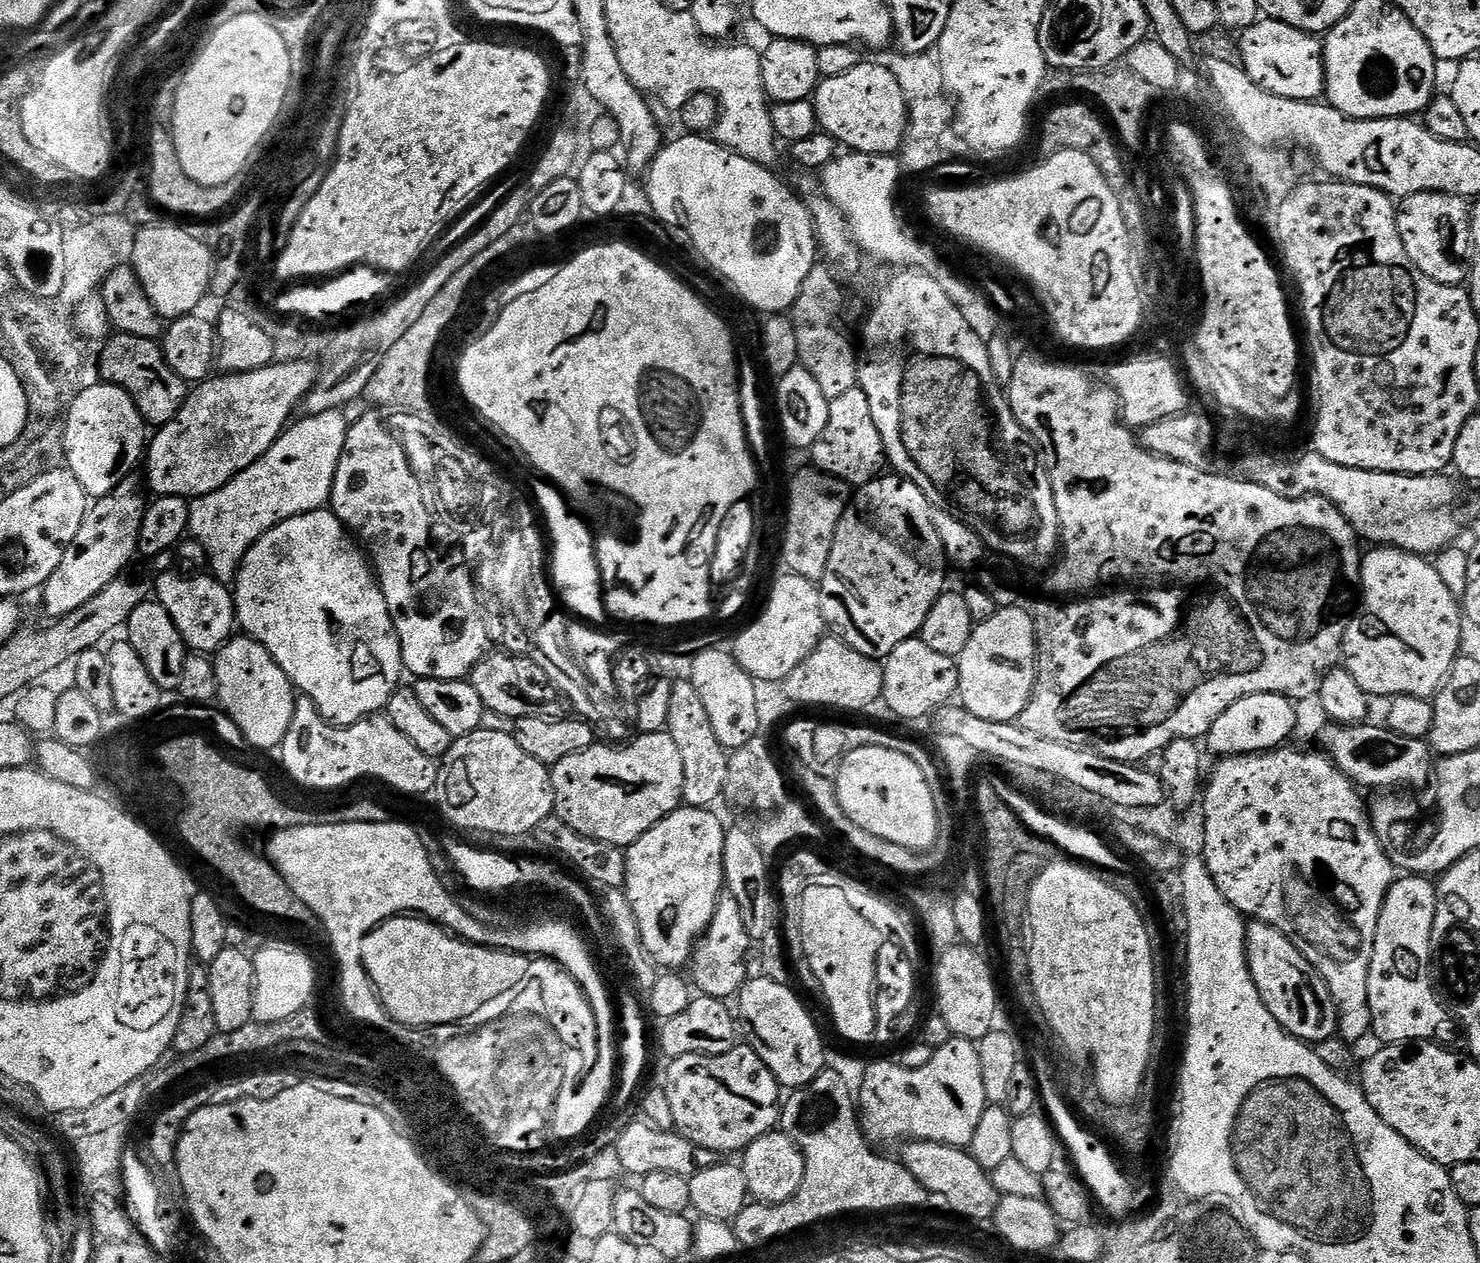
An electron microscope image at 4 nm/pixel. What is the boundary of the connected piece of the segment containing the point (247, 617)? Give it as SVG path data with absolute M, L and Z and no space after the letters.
M330 510L307 512L301 516L295 516L278 526L274 526L274 530L267 532L245 554L244 560L240 563L240 571L237 572L234 581L234 599L236 601L236 619L243 635L251 636L253 640L259 642L272 655L274 662L278 662L278 666L282 666L282 670L287 674L293 689L309 696L316 704L316 709L320 711L321 716L335 724L336 727L349 728L351 724L356 724L360 720L366 720L383 713L387 709L392 695L396 693L397 688L401 687L400 672L405 671L404 659L400 649L400 639L394 630L390 610L386 606L386 598L380 589L380 581L374 575L373 569L370 567L365 553L358 547L357 541L350 535L343 522Z

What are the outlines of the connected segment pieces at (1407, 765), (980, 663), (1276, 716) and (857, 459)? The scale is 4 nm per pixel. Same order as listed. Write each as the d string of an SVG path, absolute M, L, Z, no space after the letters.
M1365 722L1363 724L1325 723L1320 732L1319 747L1361 789L1412 790L1427 785L1434 776L1434 753L1427 739L1406 738L1387 726Z
M1021 606L997 608L994 618L979 621L970 634L970 642L966 642L966 650L958 657L960 666L959 703L970 714L978 714L978 718L986 718L986 722L1019 721L1022 710L1032 697L1036 681L1036 622L1031 611Z
M1250 694L1243 696L1238 702L1234 702L1227 710L1226 714L1220 715L1210 726L1206 737L1208 743L1207 751L1213 752L1216 758L1226 756L1249 756L1252 752L1271 752L1272 749L1281 747L1292 736L1292 731L1296 728L1296 708L1297 705L1282 694Z
M854 387L838 394L828 401L826 430L816 439L810 449L815 471L825 472L849 486L869 484L881 475L886 457L882 446L882 434L874 426L874 413L870 411L870 398L860 389Z

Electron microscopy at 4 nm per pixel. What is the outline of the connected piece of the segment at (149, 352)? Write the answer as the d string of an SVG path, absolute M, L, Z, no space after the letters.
M121 332L113 335L104 346L104 353L100 356L99 379L126 390L149 425L166 425L180 413L186 399L186 382L174 374L170 362L166 362L163 347L157 341Z

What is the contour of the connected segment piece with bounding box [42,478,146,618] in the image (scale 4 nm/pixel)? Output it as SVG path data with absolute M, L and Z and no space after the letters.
M129 478L89 507L82 518L82 526L78 526L78 534L74 534L74 542L70 542L62 554L62 562L58 562L58 570L50 574L42 589L44 608L52 618L78 610L78 606L86 606L94 594L102 594L110 582L119 578L125 571L124 567L131 562L132 555L137 555L139 531L146 507L146 499L139 488L136 478Z

